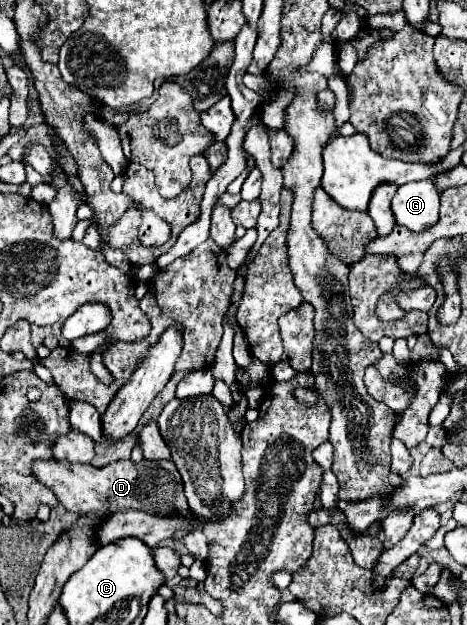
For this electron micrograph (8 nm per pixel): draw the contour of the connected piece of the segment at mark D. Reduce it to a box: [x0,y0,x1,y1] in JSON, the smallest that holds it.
[32,459,188,515]

